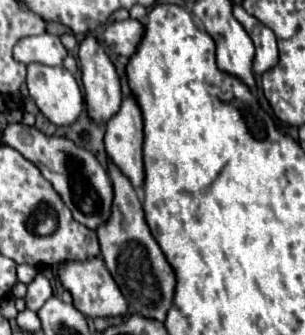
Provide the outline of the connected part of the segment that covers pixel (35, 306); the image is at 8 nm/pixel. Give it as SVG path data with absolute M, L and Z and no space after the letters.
M36 274L36 278L28 284L28 292L26 292L26 308L38 312L40 306L52 296L52 288L50 288L50 282L46 280L46 276L42 274Z

